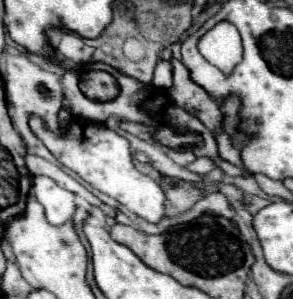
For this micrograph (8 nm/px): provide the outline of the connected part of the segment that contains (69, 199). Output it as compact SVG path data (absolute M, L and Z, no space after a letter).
M37 176L35 178L35 196L43 204L45 214L49 224L61 226L73 218L77 206L75 206L75 194L57 186L51 178L47 176Z

